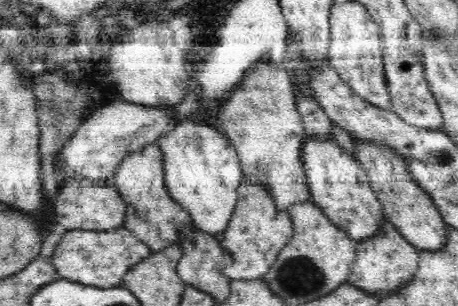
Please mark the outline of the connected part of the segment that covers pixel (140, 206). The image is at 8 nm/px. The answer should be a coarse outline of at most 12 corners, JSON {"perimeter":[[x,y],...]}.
{"perimeter":[[158,144],[132,151],[110,182],[124,227],[150,251],[181,243],[190,213],[166,191]]}

